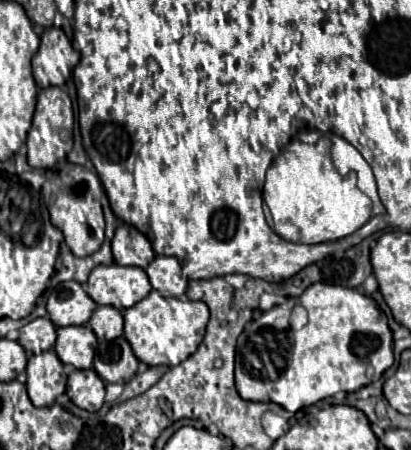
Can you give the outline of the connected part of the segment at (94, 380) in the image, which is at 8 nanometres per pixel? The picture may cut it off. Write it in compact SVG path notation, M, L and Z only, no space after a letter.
M93 368L73 370L67 380L67 396L75 406L87 412L97 412L105 400L105 382Z

